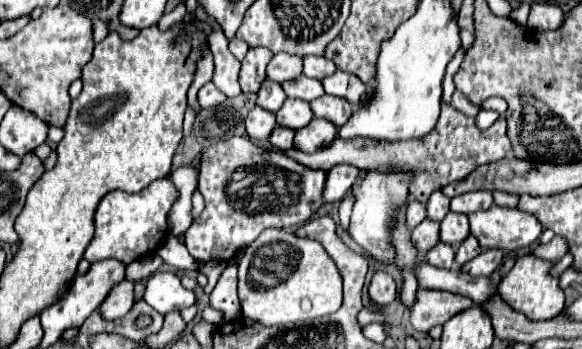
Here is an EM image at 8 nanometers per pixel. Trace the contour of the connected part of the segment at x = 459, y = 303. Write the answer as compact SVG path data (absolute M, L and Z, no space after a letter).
M420 289L416 305L412 309L412 325L416 331L428 333L436 325L444 325L456 313L472 307L470 297L462 297L450 291Z

